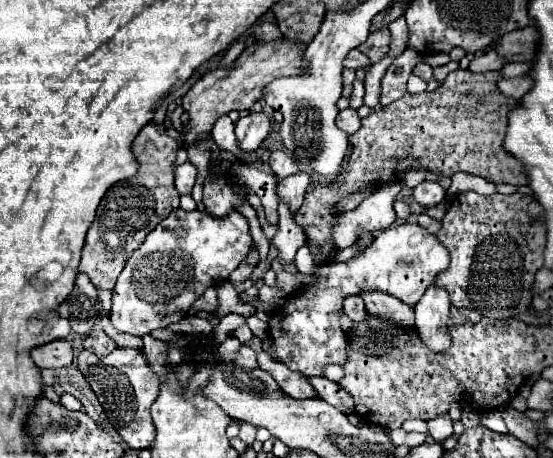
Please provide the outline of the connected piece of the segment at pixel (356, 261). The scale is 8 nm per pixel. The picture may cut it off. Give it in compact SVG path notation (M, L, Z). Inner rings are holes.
M403 222L375 234L365 254L341 264L321 264L319 280L313 286L301 286L285 306L277 308L269 320L269 336L275 344L275 358L303 376L323 376L323 366L345 364L347 336L341 330L339 314L343 298L361 294L361 290L381 290L415 306L435 276L449 266L449 252L435 234L411 222Z

